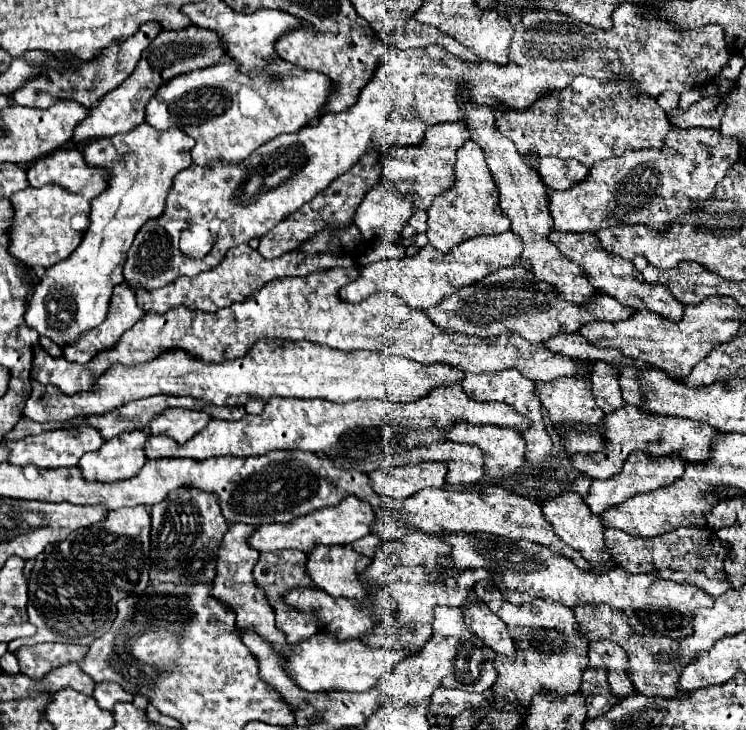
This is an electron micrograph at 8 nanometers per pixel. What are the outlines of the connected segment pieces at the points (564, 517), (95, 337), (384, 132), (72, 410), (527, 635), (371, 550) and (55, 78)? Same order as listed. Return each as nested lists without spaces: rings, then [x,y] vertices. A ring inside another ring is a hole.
[[[563,493],[551,499],[545,499],[541,503],[543,515],[545,519],[553,525],[555,533],[559,535],[559,539],[563,543],[567,543],[569,547],[573,547],[575,551],[583,553],[583,557],[591,563],[591,567],[607,567],[607,569],[615,569],[615,561],[611,559],[611,555],[607,553],[607,549],[603,547],[603,523],[599,517],[591,515],[591,511],[587,511],[587,505],[583,503],[583,499],[577,493]]]
[[[123,283],[117,285],[105,321],[99,327],[81,333],[73,343],[63,345],[63,357],[73,363],[89,363],[99,351],[111,349],[139,317],[143,317],[143,309],[139,309],[135,293]]]
[[[623,3],[615,9],[613,29],[599,31],[595,27],[587,27],[585,23],[575,23],[575,19],[567,19],[567,15],[557,15],[557,11],[525,11],[521,19],[515,23],[515,33],[521,33],[521,41],[513,41],[509,47],[509,63],[505,67],[495,67],[495,63],[477,63],[471,65],[465,59],[449,53],[445,47],[429,45],[425,49],[407,49],[399,51],[389,47],[389,53],[383,57],[375,77],[361,89],[357,103],[341,113],[327,113],[319,119],[319,123],[307,125],[297,133],[279,135],[269,143],[255,149],[247,159],[239,163],[215,161],[209,165],[191,165],[183,169],[175,177],[175,185],[167,197],[167,209],[159,219],[147,221],[137,233],[131,249],[127,251],[127,259],[123,265],[123,279],[131,289],[159,289],[181,275],[195,277],[201,271],[209,271],[217,267],[225,253],[231,247],[241,243],[249,243],[251,239],[261,239],[267,231],[271,231],[279,221],[287,215],[295,213],[303,203],[309,203],[317,193],[321,193],[331,181],[339,175],[347,173],[367,151],[373,147],[411,147],[423,141],[425,129],[443,121],[461,121],[465,115],[457,105],[457,91],[465,87],[471,95],[469,103],[473,105],[489,105],[499,109],[499,105],[511,111],[527,111],[537,99],[547,93],[565,89],[577,75],[593,77],[599,81],[633,81],[633,95],[649,95],[657,99],[663,91],[673,89],[677,93],[685,93],[689,89],[699,89],[721,73],[725,63],[729,61],[729,51],[725,43],[723,27],[707,25],[685,29],[675,23],[667,23],[667,19],[659,17],[651,3]],[[191,223],[208,229],[214,239],[209,253],[202,258],[185,259],[179,249],[179,235]]]
[[[255,343],[255,347],[239,359],[227,361],[227,363],[199,363],[197,359],[191,359],[191,355],[183,351],[167,351],[159,355],[159,359],[153,359],[153,363],[141,363],[133,367],[113,367],[107,371],[107,375],[99,377],[99,383],[95,385],[93,391],[79,393],[79,395],[59,395],[51,397],[47,391],[49,387],[31,381],[33,393],[31,399],[25,405],[23,415],[33,419],[33,421],[71,421],[75,417],[83,415],[101,415],[105,411],[111,411],[115,407],[121,407],[123,403],[151,397],[151,395],[189,395],[195,399],[203,399],[207,403],[215,405],[245,405],[245,397],[253,399],[259,397],[263,403],[267,403],[271,397],[295,397],[295,399],[325,399],[333,403],[347,403],[347,401],[357,401],[357,399],[385,399],[391,403],[411,403],[427,395],[431,389],[441,387],[441,385],[455,385],[463,381],[463,371],[439,363],[431,367],[423,367],[419,363],[411,363],[407,359],[391,357],[391,355],[375,355],[373,351],[353,351],[351,355],[343,355],[343,351],[335,351],[331,347],[315,347],[313,343],[283,343],[283,347],[275,347],[269,343]]]
[[[479,581],[473,591],[497,617],[505,621],[515,643],[515,655],[495,655],[493,665],[497,681],[491,687],[495,697],[529,707],[531,699],[541,691],[549,691],[555,697],[579,691],[581,675],[589,665],[589,643],[579,635],[579,625],[575,623],[575,615],[569,607],[551,599],[533,599],[525,605],[513,605],[501,597],[497,585],[491,581]]]
[[[369,533],[367,537],[357,539],[357,541],[349,543],[349,547],[351,547],[353,551],[357,551],[357,553],[361,553],[361,555],[369,557],[369,559],[373,559],[373,557],[375,557],[375,551],[379,551],[379,547],[381,547],[383,543],[385,543],[385,541],[383,541],[383,539],[379,539],[379,535]]]
[[[145,23],[139,33],[135,33],[131,39],[127,39],[127,43],[115,43],[115,47],[109,47],[107,51],[103,51],[103,55],[99,55],[99,59],[93,59],[91,63],[79,63],[77,59],[67,61],[67,63],[75,63],[77,69],[71,71],[63,71],[63,75],[59,75],[59,71],[47,71],[47,75],[43,75],[43,79],[35,79],[35,83],[27,83],[27,87],[21,87],[19,91],[15,91],[13,101],[17,105],[25,105],[25,107],[39,107],[39,109],[47,109],[53,103],[57,103],[59,99],[69,99],[69,101],[77,101],[83,107],[91,109],[103,95],[107,95],[109,91],[113,91],[115,87],[119,87],[137,67],[143,49],[159,35],[159,27],[155,27],[155,23]]]

